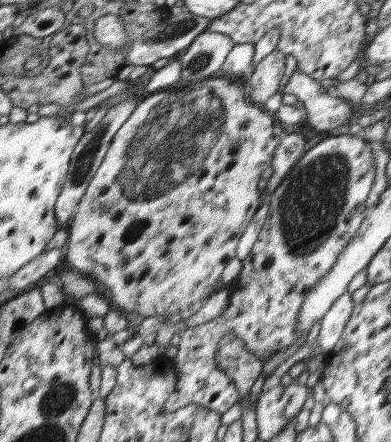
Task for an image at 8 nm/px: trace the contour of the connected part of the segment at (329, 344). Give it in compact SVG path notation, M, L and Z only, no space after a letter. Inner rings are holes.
M344 292L321 319L320 335L314 344L314 356L328 355L334 349L334 345L340 341L342 331L344 331L355 306L352 303L352 297L351 293Z

